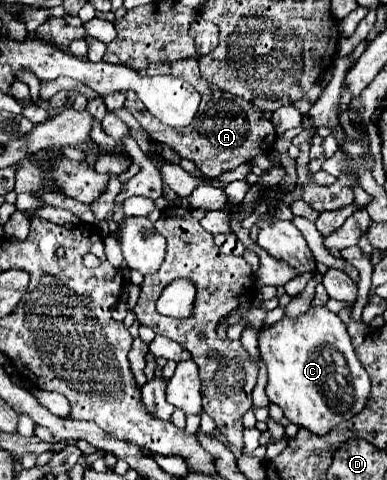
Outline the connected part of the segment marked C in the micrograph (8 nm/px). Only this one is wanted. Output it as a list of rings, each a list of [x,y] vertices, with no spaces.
[[[314,307],[298,319],[284,317],[276,325],[260,331],[258,341],[262,359],[268,367],[266,395],[284,411],[284,417],[290,423],[308,429],[314,435],[326,435],[338,423],[352,419],[356,413],[364,409],[370,393],[370,377],[354,353],[346,325],[340,321],[336,313],[330,313],[326,307]]]

